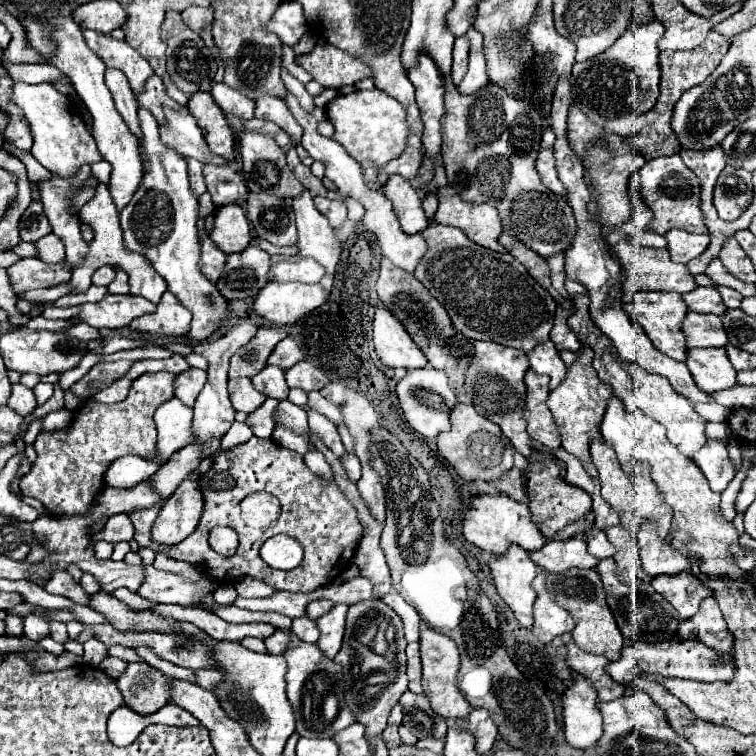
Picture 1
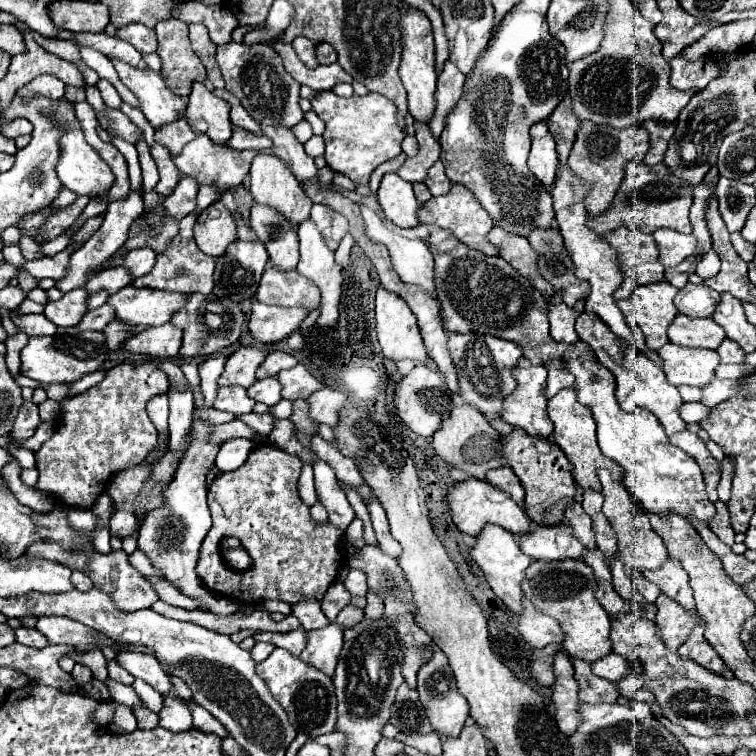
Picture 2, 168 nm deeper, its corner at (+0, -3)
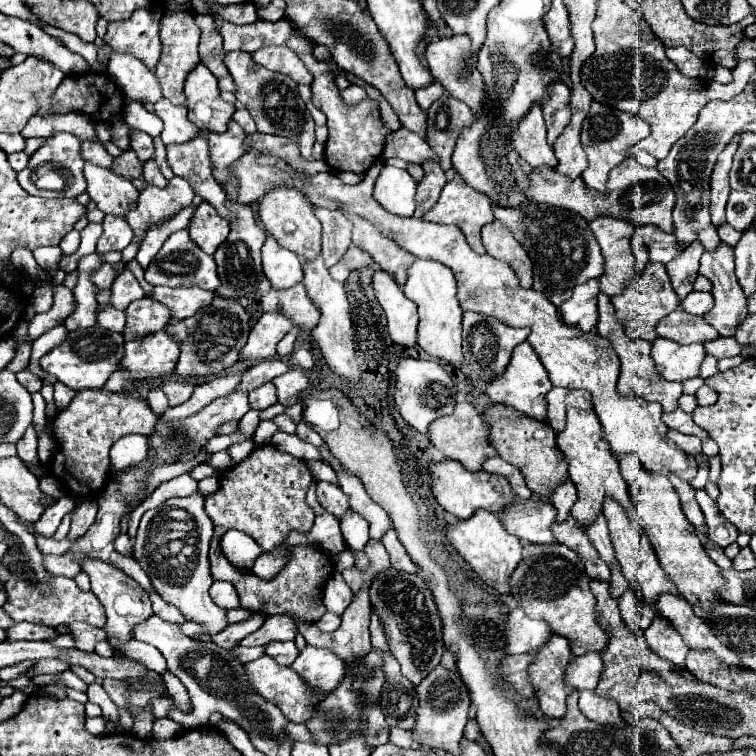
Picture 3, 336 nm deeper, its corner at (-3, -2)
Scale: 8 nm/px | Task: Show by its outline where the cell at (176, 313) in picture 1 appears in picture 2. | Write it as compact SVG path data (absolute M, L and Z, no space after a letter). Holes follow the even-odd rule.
M170 321L160 327L148 327L144 331L132 333L124 341L124 349L132 353L142 353L158 359L174 359L182 345L182 329L174 327Z

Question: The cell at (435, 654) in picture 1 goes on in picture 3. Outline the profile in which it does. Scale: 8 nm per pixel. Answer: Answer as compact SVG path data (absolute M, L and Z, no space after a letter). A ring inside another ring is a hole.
M437 666L427 678L421 680L415 692L419 698L419 708L415 712L415 726L411 730L415 740L423 748L459 754L459 742L463 738L463 728L467 724L467 712L469 712L469 692L461 676Z

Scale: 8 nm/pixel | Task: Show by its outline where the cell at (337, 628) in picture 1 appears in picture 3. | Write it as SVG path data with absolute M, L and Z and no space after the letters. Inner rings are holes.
M307 646L295 658L291 668L303 678L307 688L319 692L335 690L345 674L345 664L331 650L319 650L313 646Z

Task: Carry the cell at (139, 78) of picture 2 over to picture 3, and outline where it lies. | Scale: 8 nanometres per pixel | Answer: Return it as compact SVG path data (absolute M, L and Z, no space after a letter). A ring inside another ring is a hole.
M161 98L157 104L145 104L145 108L163 120L165 130L161 134L161 140L165 142L165 146L183 144L201 134L201 130L187 118L187 106L175 106Z

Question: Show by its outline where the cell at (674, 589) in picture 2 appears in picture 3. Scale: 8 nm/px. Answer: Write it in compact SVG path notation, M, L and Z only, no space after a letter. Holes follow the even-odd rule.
M661 594L657 608L673 622L687 648L711 650L721 664L729 668L741 668L739 656L731 648L721 644L717 636L711 634L709 626L693 612L685 598L679 598L679 594Z

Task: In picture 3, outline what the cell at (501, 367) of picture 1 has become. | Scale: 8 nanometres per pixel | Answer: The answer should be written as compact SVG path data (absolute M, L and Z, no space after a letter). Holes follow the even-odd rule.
M465 312L463 314L463 356L465 356L463 374L471 380L477 380L479 388L485 390L485 384L491 382L491 378L503 374L503 370L509 364L513 348L519 342L527 340L529 332L531 332L529 328L513 328L513 326L507 326L505 322L493 318L493 316Z

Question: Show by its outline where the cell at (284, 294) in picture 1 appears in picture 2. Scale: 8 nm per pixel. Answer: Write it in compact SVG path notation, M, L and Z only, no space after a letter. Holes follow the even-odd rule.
M254 301L248 327L256 341L276 343L294 333L306 315L308 311L304 307L278 307Z

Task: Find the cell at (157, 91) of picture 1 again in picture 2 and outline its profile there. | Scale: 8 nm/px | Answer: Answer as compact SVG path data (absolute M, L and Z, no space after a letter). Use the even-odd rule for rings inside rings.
M184 115L178 117L176 121L166 123L160 129L156 129L156 135L154 135L156 143L168 147L170 153L180 151L180 147L184 147L184 143L192 141L194 137L196 137L196 133L190 129L190 125L188 125L188 121L186 121Z

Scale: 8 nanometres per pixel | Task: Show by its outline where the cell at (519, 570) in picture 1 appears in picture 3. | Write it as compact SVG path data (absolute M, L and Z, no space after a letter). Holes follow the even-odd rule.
M475 510L475 514L467 520L457 520L455 524L445 526L445 536L451 542L451 546L459 552L459 556L473 568L473 572L491 588L495 588L501 594L509 592L509 576L513 574L515 566L523 558L523 546L519 538L511 536L497 514L489 510Z

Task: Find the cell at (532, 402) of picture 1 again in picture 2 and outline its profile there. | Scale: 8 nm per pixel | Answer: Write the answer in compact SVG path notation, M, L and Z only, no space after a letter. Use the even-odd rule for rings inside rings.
M522 357L514 373L518 385L504 403L502 419L532 437L548 439L552 435L552 421L546 415L546 369Z

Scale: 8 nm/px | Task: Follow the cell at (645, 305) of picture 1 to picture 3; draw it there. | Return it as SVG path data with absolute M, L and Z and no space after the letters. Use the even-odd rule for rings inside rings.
M647 262L647 266L643 270L639 270L639 274L635 274L635 278L631 278L627 282L623 294L613 296L611 302L615 306L617 320L625 326L625 332L631 338L643 338L649 342L653 342L657 338L655 324L679 306L679 298L677 298L675 290L671 288L665 264L661 264L661 262Z

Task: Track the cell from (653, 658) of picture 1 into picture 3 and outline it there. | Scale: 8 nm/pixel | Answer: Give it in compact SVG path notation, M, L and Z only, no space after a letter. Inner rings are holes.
M597 652L577 656L569 662L565 670L565 684L575 690L593 690L599 682L603 670L603 662Z

